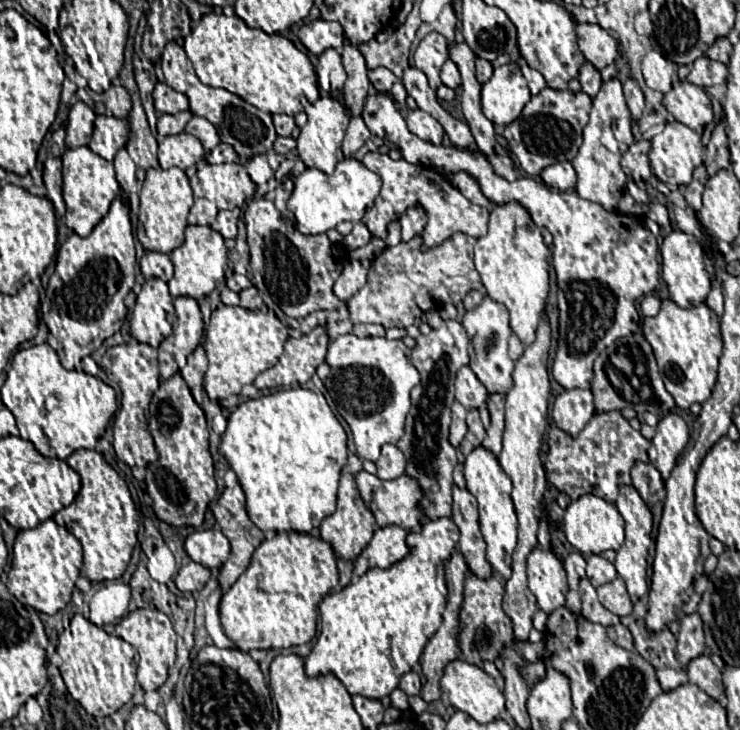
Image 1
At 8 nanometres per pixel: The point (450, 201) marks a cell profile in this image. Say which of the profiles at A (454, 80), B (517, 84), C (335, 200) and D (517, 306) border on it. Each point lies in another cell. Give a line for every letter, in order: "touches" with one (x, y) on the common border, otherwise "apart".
A: apart
B: apart
C: touches (379, 190)
D: touches (487, 227)

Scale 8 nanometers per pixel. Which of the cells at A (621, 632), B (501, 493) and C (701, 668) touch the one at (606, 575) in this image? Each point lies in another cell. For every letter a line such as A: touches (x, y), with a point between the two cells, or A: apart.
A: apart
B: apart
C: apart

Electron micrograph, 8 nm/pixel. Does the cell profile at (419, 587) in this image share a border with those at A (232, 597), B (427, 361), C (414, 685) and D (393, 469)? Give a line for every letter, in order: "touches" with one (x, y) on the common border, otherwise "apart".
A: touches (318, 612)
B: touches (441, 517)
C: touches (403, 675)
D: apart

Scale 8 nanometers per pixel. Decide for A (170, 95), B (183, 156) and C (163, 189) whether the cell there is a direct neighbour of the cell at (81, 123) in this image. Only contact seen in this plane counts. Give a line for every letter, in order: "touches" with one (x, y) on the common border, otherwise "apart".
A: apart
B: apart
C: apart

